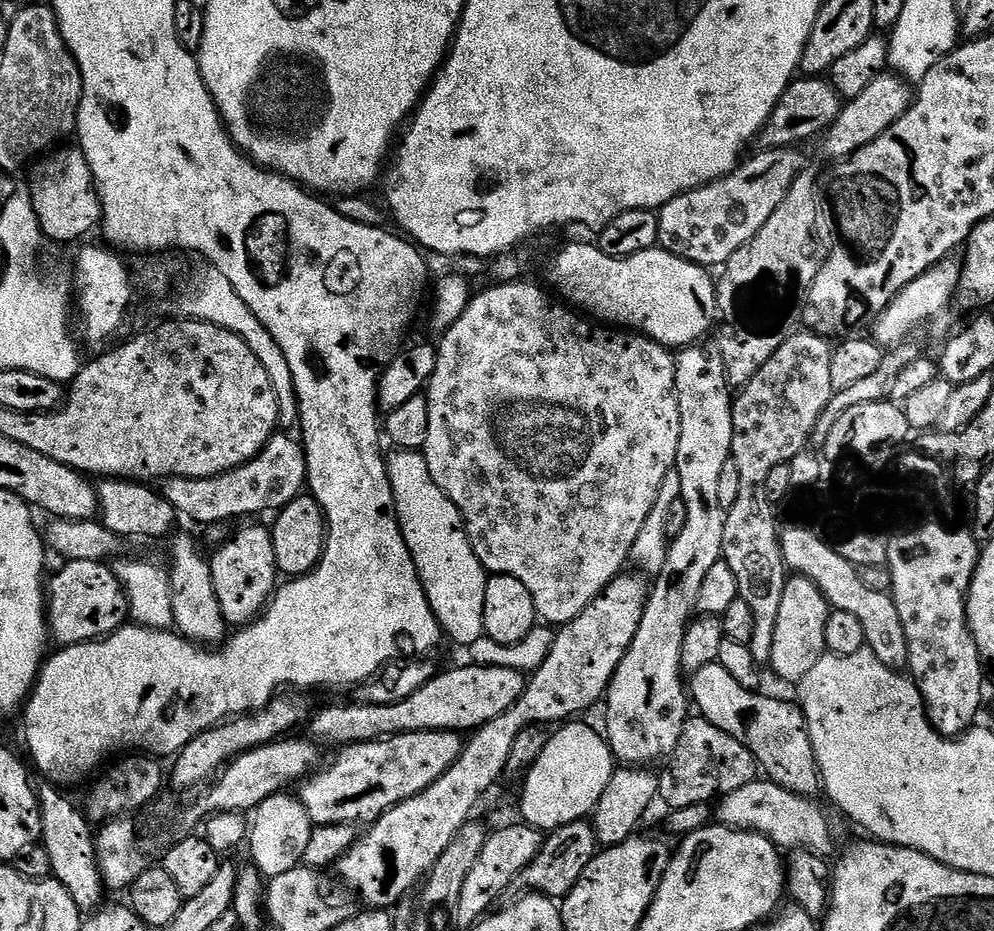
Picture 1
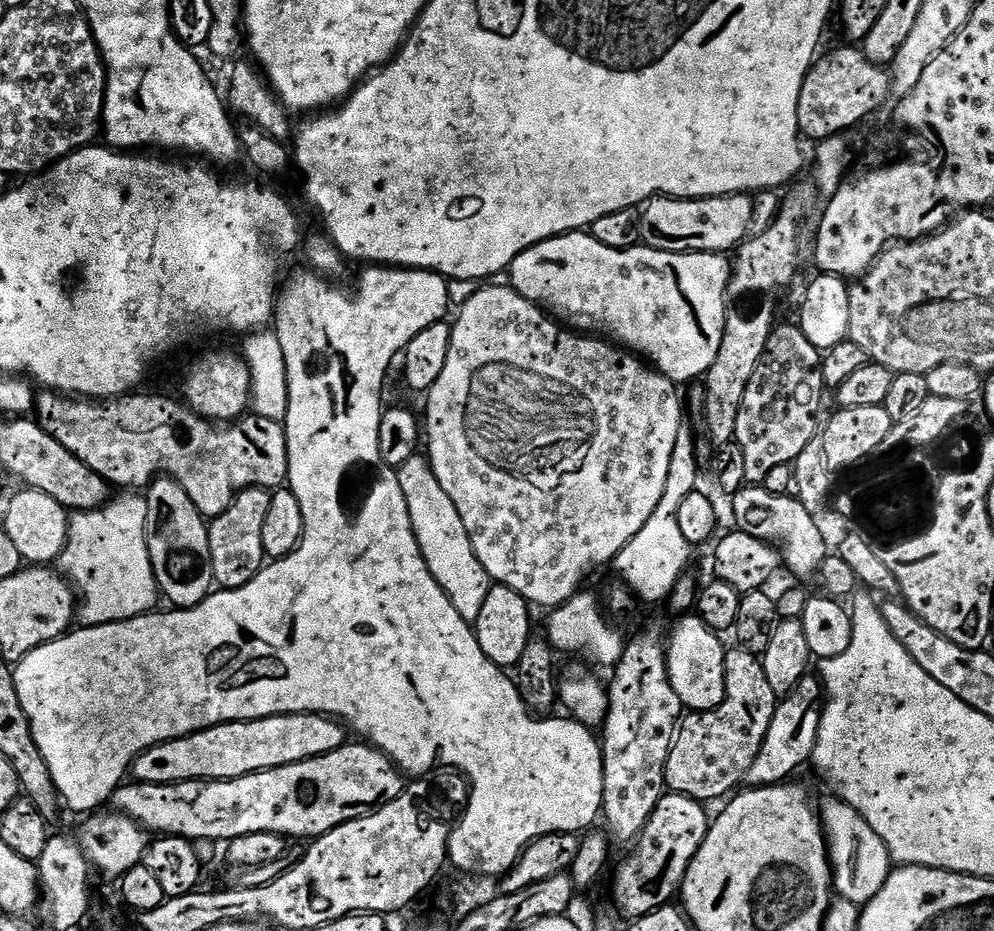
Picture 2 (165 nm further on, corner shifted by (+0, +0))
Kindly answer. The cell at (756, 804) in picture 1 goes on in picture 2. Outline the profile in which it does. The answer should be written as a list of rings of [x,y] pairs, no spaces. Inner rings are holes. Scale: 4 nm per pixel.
[[[839,798],[831,799],[819,805],[818,815],[830,849],[834,892],[841,899],[863,906],[876,897],[882,886],[886,886],[886,878],[893,870],[894,861],[886,850],[886,842],[870,830],[870,822],[866,822],[854,806]]]

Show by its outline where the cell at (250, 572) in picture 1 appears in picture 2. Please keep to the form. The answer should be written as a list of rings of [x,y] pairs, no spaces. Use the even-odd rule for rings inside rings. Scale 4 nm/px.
[[[247,488],[234,498],[234,502],[220,516],[211,517],[208,526],[212,578],[221,589],[241,588],[265,567],[262,526],[270,510],[272,492],[267,488]]]

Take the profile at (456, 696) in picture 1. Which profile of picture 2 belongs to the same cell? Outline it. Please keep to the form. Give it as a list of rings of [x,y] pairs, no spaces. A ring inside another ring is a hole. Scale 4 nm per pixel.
[[[313,712],[271,716],[261,720],[239,720],[233,724],[219,724],[190,734],[186,738],[178,738],[148,748],[132,763],[130,772],[142,784],[181,784],[187,780],[233,780],[246,774],[265,772],[278,766],[290,766],[294,762],[330,754],[346,742],[344,732],[346,733],[345,725],[339,720],[333,720],[330,716],[319,716]]]

